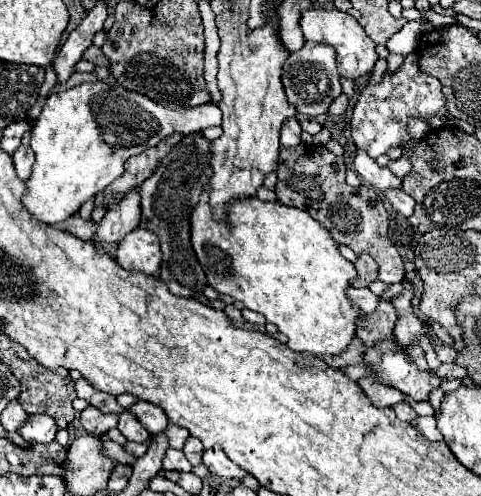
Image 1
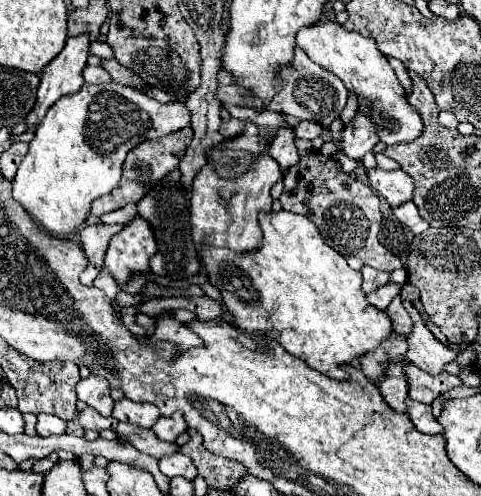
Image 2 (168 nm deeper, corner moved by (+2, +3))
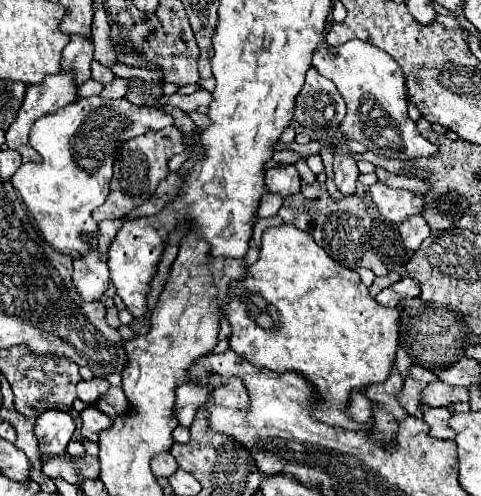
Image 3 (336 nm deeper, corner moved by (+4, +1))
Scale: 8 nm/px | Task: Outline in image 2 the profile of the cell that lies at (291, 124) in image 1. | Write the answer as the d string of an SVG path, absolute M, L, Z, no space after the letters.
M292 127L278 129L278 135L272 141L268 153L280 165L280 171L286 171L286 169L294 167L300 161L300 155L298 155L296 145L294 145L294 131L292 131Z

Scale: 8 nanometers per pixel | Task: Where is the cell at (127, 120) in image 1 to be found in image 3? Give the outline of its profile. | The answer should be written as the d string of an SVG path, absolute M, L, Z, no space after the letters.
M100 95L80 97L64 109L58 109L58 113L40 117L30 129L30 145L38 151L42 161L22 163L12 177L12 185L20 191L44 239L54 249L76 255L74 259L96 247L100 231L90 213L108 197L118 145L168 125L172 125L172 117L164 111L138 107L124 97L102 99Z

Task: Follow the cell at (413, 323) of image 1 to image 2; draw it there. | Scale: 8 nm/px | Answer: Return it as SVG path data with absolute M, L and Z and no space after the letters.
M404 303L406 311L410 313L412 321L414 321L414 329L408 337L408 353L406 359L410 363L414 363L416 367L420 367L422 371L430 373L430 375L438 375L444 371L444 367L452 361L456 361L458 353L444 347L432 333L430 329L424 325L418 309L412 303Z

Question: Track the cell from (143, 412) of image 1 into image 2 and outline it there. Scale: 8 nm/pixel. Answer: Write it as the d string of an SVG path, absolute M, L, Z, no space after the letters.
M124 397L124 399L116 401L112 415L118 421L126 421L126 423L134 423L144 429L150 429L156 423L156 419L160 417L160 411L152 403L136 403L136 401L130 401Z

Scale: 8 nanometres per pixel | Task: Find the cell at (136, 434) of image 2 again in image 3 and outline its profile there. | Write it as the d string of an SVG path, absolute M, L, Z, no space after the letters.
M168 451L154 455L150 465L152 465L152 473L154 473L156 477L170 477L170 475L178 469L174 457L172 457Z

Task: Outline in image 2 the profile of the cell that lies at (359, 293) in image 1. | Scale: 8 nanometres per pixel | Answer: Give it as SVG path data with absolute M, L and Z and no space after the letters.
M386 283L384 287L378 287L376 291L372 291L368 297L368 303L378 307L378 309L386 309L390 305L390 301L394 297L398 297L402 291L402 285L400 283Z

